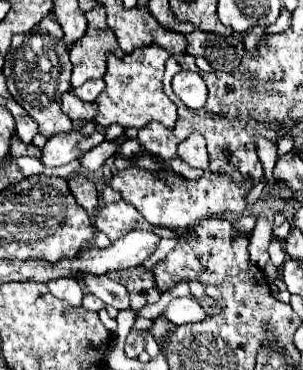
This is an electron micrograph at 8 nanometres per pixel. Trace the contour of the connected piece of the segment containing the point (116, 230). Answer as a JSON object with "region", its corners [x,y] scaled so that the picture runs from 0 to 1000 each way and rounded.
{"region":[[[409,541],[323,562],[310,578],[310,616],[343,627],[363,643],[363,654],[383,654],[389,643],[403,643],[403,632],[422,632],[429,622],[449,616],[508,622],[508,632],[521,632],[521,641],[578,643],[587,632],[578,622],[482,600],[469,578]]]}

